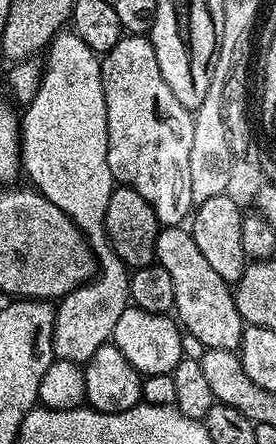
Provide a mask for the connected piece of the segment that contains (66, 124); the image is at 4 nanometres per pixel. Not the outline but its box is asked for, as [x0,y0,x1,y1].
[19,30,131,366]

